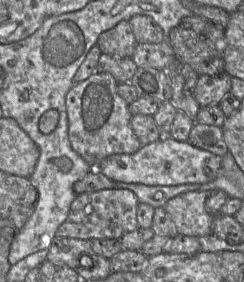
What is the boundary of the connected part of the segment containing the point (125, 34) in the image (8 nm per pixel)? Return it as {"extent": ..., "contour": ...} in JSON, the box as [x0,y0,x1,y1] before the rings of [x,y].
{"extent":[96,20,137,58],"contour":[[[122,20],[113,28],[102,32],[96,45],[103,54],[115,58],[131,58],[137,43],[129,22]]]}

